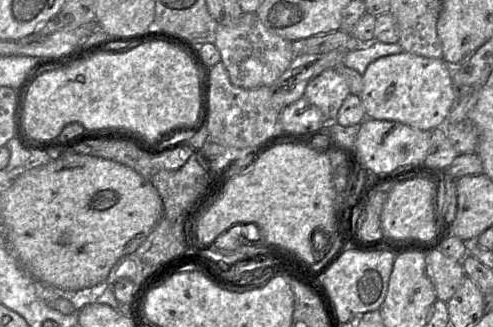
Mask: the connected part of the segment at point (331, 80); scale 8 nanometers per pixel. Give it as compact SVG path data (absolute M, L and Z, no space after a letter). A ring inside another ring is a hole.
M328 68L308 83L304 97L322 111L327 123L335 121L344 99L350 93L346 79L335 68Z

